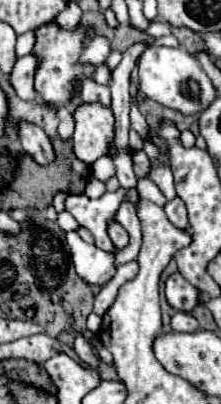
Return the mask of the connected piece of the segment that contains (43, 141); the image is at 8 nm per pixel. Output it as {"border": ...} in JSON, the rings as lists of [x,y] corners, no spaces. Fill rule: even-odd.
{"border":[[[20,121],[20,123],[16,123],[16,129],[18,129],[18,139],[20,139],[22,149],[28,155],[32,155],[36,159],[36,163],[48,165],[54,159],[52,143],[50,143],[48,135],[38,125],[32,125],[28,121]]]}

